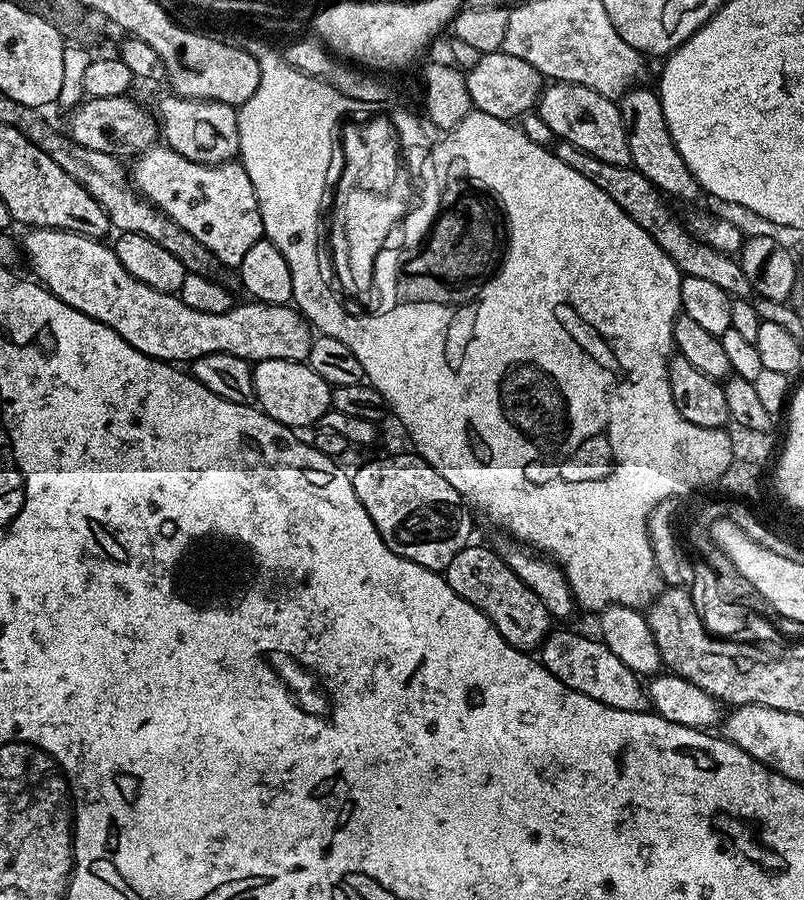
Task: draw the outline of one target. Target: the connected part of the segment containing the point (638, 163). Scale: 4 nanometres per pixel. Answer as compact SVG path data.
M640 87L629 88L618 100L622 122L626 126L626 134L630 142L631 167L639 170L653 186L660 189L665 197L673 201L698 199L702 196L701 186L694 178L694 174L690 174L690 166L682 162L682 154L678 154L670 138L659 95L653 89L651 92L648 88Z

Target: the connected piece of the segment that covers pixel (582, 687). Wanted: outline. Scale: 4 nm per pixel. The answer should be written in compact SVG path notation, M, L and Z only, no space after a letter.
M549 631L544 643L538 649L538 659L554 678L558 678L570 690L594 698L614 710L642 712L649 707L646 684L630 666L626 666L606 647L603 640L579 636L576 632Z

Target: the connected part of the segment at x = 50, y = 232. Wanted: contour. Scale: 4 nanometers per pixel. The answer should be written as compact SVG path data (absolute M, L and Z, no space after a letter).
M28 228L25 231L22 252L26 264L32 267L31 275L59 300L74 306L82 314L110 326L122 339L130 342L134 350L146 354L155 360L169 362L191 362L206 354L234 354L249 362L257 360L298 360L307 361L310 346L314 339L313 329L295 307L288 304L261 304L259 302L237 303L226 314L202 314L180 300L179 295L154 290L146 282L138 282L118 262L115 247L104 245L103 239L95 236L83 236L57 228Z

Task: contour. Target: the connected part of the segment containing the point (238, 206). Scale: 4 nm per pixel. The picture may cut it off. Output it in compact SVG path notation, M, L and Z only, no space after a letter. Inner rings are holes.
M153 146L139 153L130 168L130 179L145 200L160 208L186 234L194 234L218 262L239 269L250 246L264 236L262 214L254 194L254 182L239 162L199 164L167 146Z

